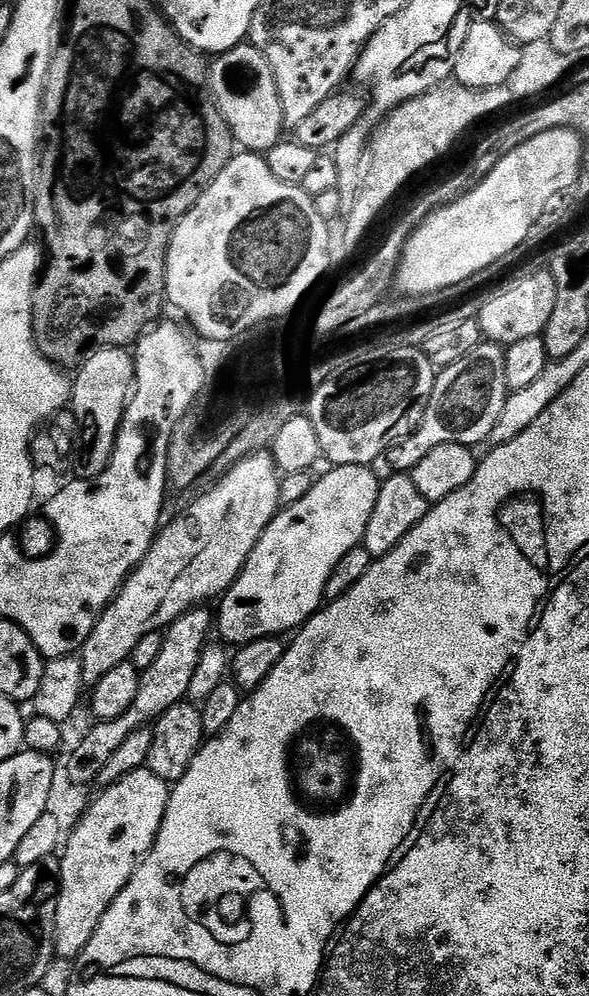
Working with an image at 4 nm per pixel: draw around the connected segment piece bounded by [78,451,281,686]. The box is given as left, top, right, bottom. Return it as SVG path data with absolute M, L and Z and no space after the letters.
M267 451L258 452L202 491L176 519L161 527L146 558L142 558L139 566L128 575L128 580L120 587L111 606L100 615L94 630L90 630L90 638L86 638L84 647L78 653L85 685L95 686L106 673L114 670L114 666L129 663L134 646L138 646L146 634L167 629L169 624L191 608L199 608L208 602L204 600L215 601L227 592L238 578L242 566L246 566L246 558L254 550L258 538L281 507L280 482L281 477L271 455Z

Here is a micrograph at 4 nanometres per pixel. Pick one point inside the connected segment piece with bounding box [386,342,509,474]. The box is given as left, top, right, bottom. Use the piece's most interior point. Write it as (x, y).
(467, 399)

